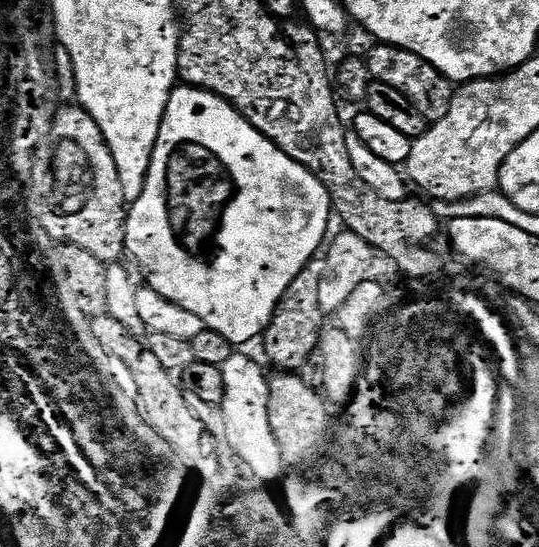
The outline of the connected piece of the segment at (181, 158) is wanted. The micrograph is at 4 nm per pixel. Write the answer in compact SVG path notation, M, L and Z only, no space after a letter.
M178 85L170 95L160 133L154 142L144 193L140 193L138 200L128 207L126 249L131 256L134 254L139 269L146 274L145 282L156 293L160 293L160 297L180 305L180 309L188 309L188 313L196 313L205 330L220 333L220 337L228 337L230 343L241 345L250 343L253 339L255 342L261 336L269 325L270 318L274 316L276 305L284 297L288 285L310 264L311 259L323 250L328 239L326 230L330 227L330 219L332 220L332 208L328 193L322 182L308 169L304 169L304 165L292 161L288 153L281 151L271 139L264 137L264 133L257 131L226 99L199 87Z

